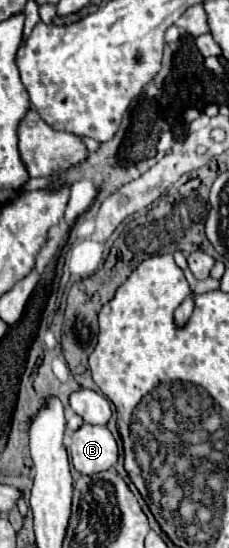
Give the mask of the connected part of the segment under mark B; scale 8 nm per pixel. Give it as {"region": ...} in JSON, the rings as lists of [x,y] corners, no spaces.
{"region":[[[83,424],[71,438],[71,462],[81,474],[97,474],[115,466],[119,458],[117,442],[107,426]]]}

